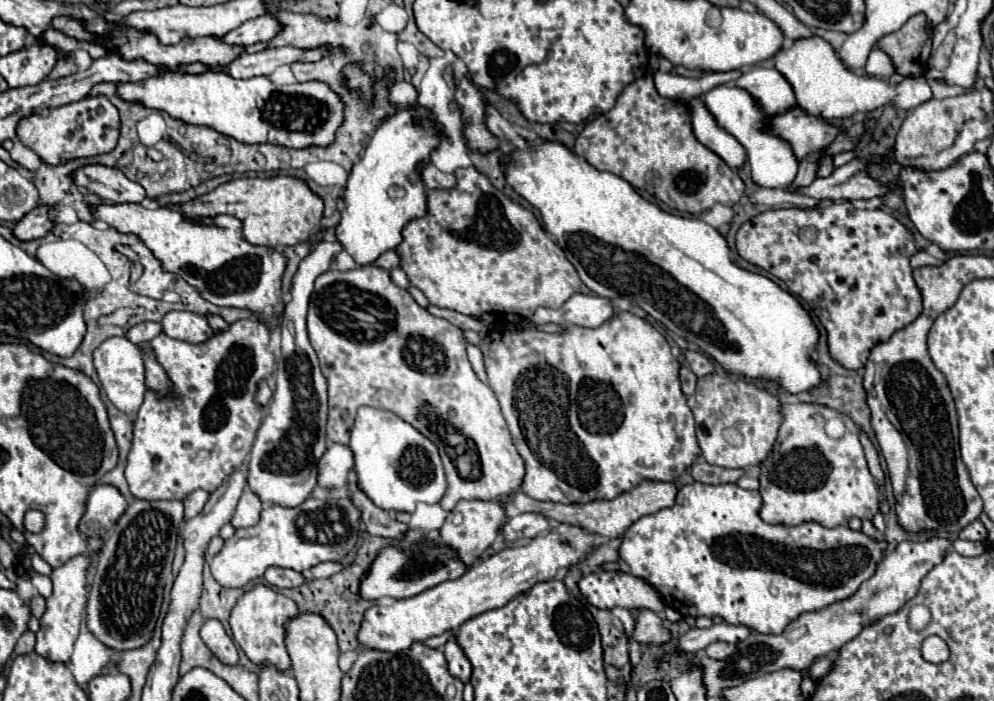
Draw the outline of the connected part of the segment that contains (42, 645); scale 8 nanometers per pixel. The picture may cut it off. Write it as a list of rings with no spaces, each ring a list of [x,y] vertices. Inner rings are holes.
[[[80,554],[70,558],[66,564],[52,570],[50,578],[54,582],[54,592],[46,600],[46,612],[40,618],[40,630],[36,634],[36,652],[54,662],[66,662],[72,656],[72,646],[78,638],[78,630],[84,620],[86,600],[88,600],[88,568],[92,564],[90,554]]]

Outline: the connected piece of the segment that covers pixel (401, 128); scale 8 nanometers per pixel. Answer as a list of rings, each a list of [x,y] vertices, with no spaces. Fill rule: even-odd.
[[[426,108],[398,110],[398,114],[376,128],[362,158],[350,170],[342,196],[346,206],[340,212],[336,238],[360,266],[372,264],[380,254],[396,248],[402,242],[402,228],[412,218],[426,214],[426,192],[420,168],[440,144],[438,126],[430,118],[432,112]],[[416,118],[424,118],[424,124],[416,126]]]

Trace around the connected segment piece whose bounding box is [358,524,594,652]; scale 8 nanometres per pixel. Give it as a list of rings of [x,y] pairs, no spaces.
[[[560,524],[548,534],[536,536],[530,542],[504,548],[490,558],[478,560],[456,580],[448,580],[406,600],[376,602],[364,612],[364,620],[358,630],[358,642],[362,648],[400,652],[410,648],[414,642],[424,642],[426,638],[456,630],[466,620],[504,606],[514,596],[530,590],[534,584],[552,580],[560,566],[578,564],[582,554],[592,548],[592,540],[594,536],[586,534],[582,528]]]

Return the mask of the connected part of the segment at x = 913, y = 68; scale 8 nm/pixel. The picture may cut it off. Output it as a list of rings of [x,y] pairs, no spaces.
[[[924,14],[912,16],[898,32],[884,36],[878,48],[890,56],[900,76],[922,76],[930,58],[930,26]]]

